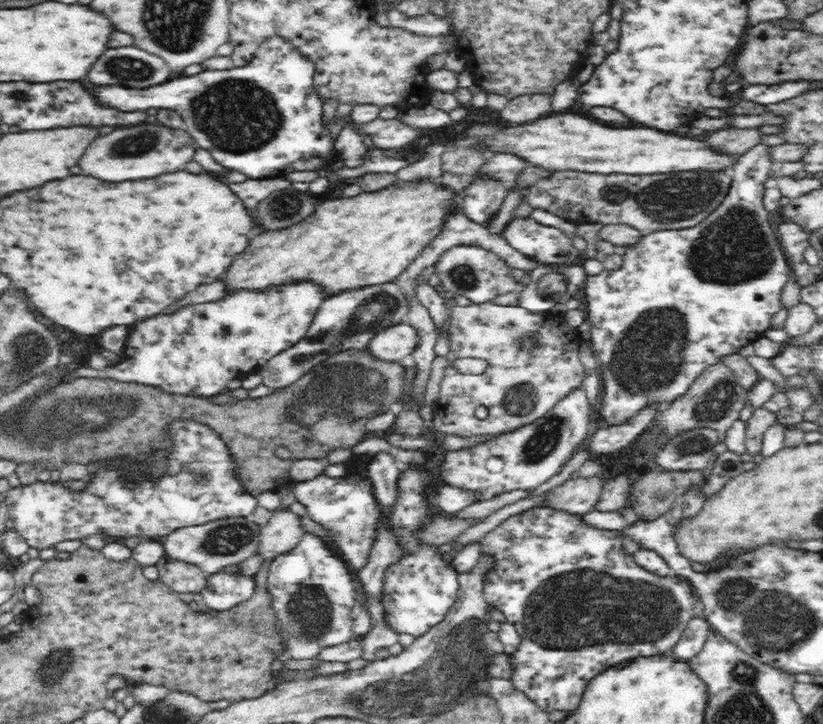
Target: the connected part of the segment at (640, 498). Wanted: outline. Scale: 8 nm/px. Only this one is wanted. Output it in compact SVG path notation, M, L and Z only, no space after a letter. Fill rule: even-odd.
M651 470L632 484L630 506L640 521L651 521L670 512L680 498L704 480L702 472L668 473Z

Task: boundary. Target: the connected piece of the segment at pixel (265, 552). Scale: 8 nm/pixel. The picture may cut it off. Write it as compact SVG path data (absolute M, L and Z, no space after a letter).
M278 509L275 510L268 522L260 528L260 538L258 539L257 552L262 558L264 564L270 564L280 554L286 554L290 552L292 548L296 548L296 545L302 537L305 535L305 531L300 521L300 516L294 514L290 509Z

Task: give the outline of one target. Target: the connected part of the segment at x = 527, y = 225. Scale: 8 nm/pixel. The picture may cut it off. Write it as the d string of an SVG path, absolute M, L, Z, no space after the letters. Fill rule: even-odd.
M516 218L508 229L502 232L501 236L515 250L526 254L526 256L535 259L544 265L575 265L582 260L580 250L576 250L573 242L568 238L568 235L563 230L553 227L546 227L538 222L530 219Z

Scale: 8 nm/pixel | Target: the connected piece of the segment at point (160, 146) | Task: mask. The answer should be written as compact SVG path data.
M158 122L142 123L132 128L114 130L102 138L98 138L80 160L80 166L86 174L92 174L102 180L122 182L122 180L142 180L142 178L154 178L160 174L170 174L184 170L188 162L192 162L194 152L200 146L196 146L196 139L189 132L172 130L160 125Z

